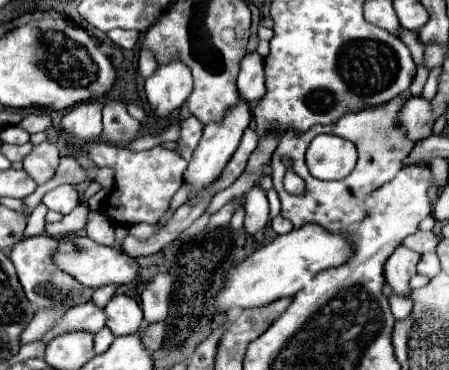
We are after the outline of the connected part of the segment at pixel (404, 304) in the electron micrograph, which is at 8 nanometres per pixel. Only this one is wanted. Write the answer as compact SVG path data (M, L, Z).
M395 295L389 299L391 303L391 311L393 311L393 317L397 321L403 321L411 315L411 309L413 309L413 299L395 299Z

